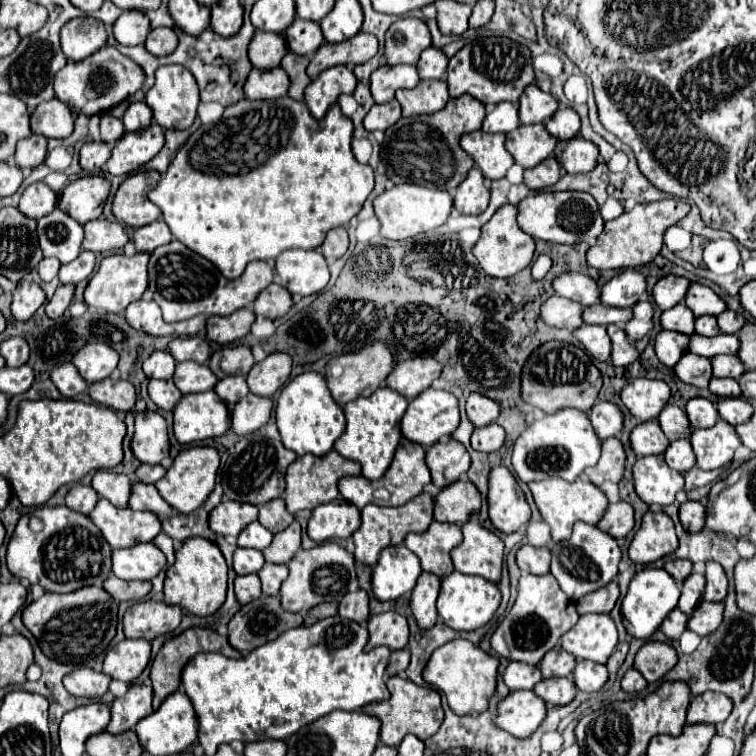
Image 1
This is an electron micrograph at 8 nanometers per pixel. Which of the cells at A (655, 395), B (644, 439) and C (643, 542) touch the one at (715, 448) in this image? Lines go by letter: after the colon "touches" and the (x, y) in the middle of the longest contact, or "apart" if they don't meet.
A: apart
B: apart
C: apart

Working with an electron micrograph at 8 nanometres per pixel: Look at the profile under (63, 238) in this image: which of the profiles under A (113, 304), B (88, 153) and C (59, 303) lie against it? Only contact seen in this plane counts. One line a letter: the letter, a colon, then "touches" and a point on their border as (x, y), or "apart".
A: apart
B: apart
C: apart

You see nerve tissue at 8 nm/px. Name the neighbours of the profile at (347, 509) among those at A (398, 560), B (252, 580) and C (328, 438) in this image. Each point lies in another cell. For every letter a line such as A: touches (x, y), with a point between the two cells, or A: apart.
A: apart
B: apart
C: apart

